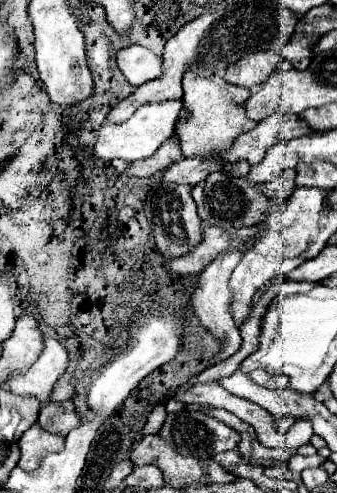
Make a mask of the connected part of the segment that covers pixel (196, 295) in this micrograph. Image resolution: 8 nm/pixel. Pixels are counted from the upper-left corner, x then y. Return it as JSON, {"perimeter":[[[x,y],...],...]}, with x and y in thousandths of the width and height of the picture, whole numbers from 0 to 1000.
{"perimeter":[[[674,507],[662,515],[650,515],[626,535],[608,540],[608,548],[596,552],[591,560],[591,580],[585,588],[573,592],[567,600],[567,617],[573,617],[573,633],[585,637],[591,653],[632,677],[644,682],[656,694],[662,694],[662,710],[656,718],[638,722],[632,738],[650,734],[650,730],[668,730],[680,726],[685,718],[697,718],[709,710],[709,698],[715,698],[715,682],[709,682],[709,669],[691,653],[691,641],[685,641],[685,584],[680,584],[680,560],[685,552],[697,548],[697,540],[709,535],[721,511],[715,507]]]}

